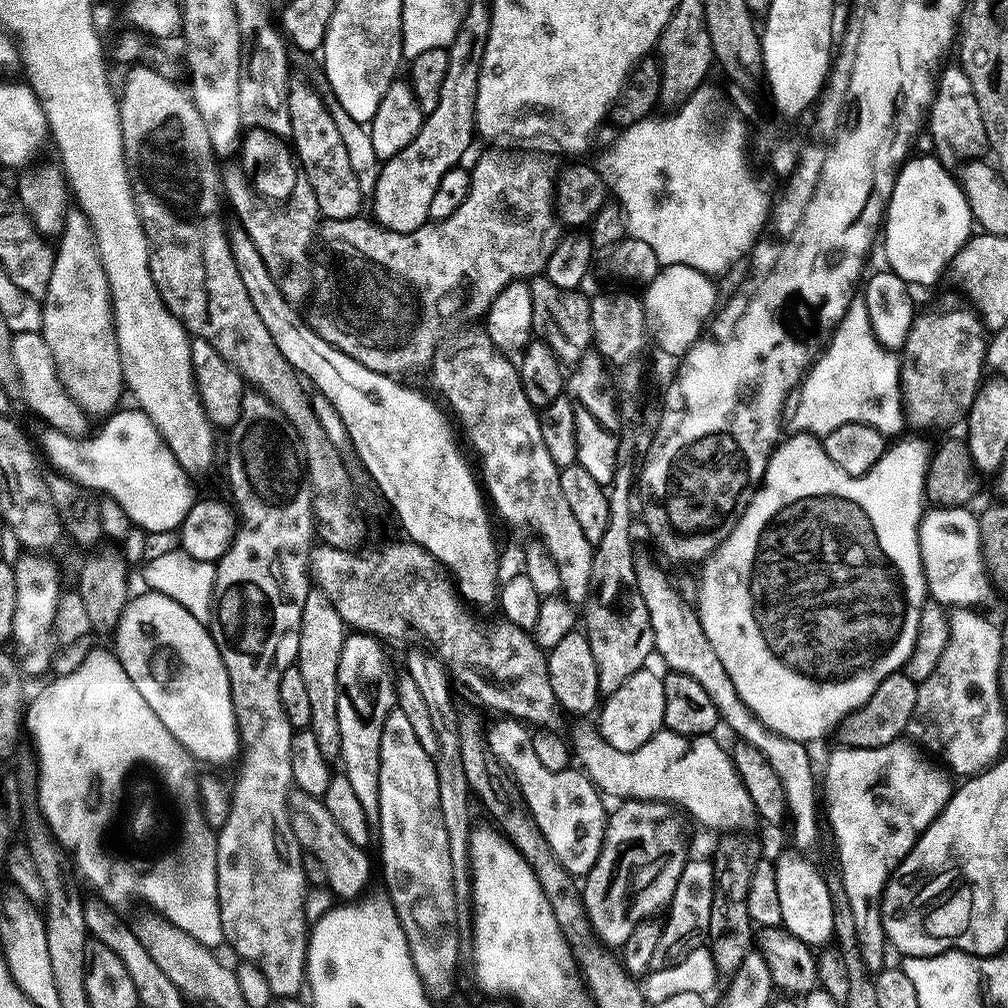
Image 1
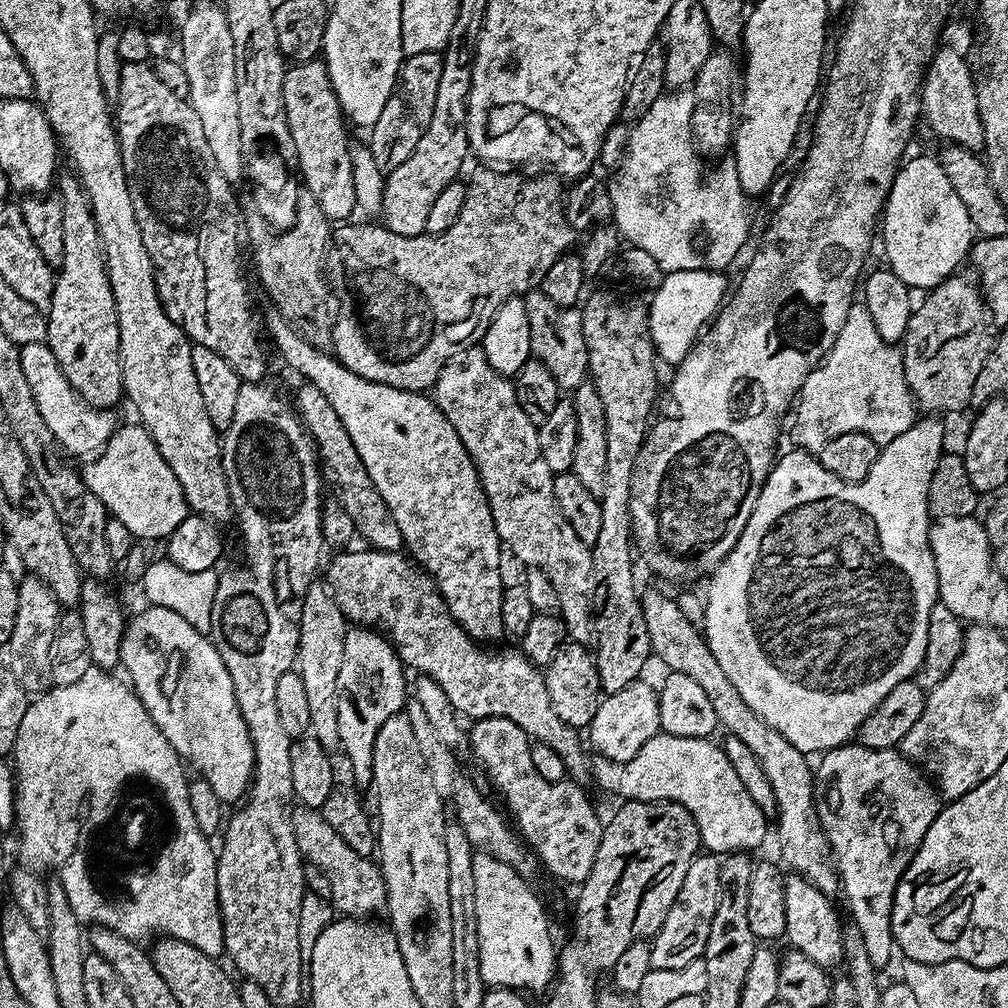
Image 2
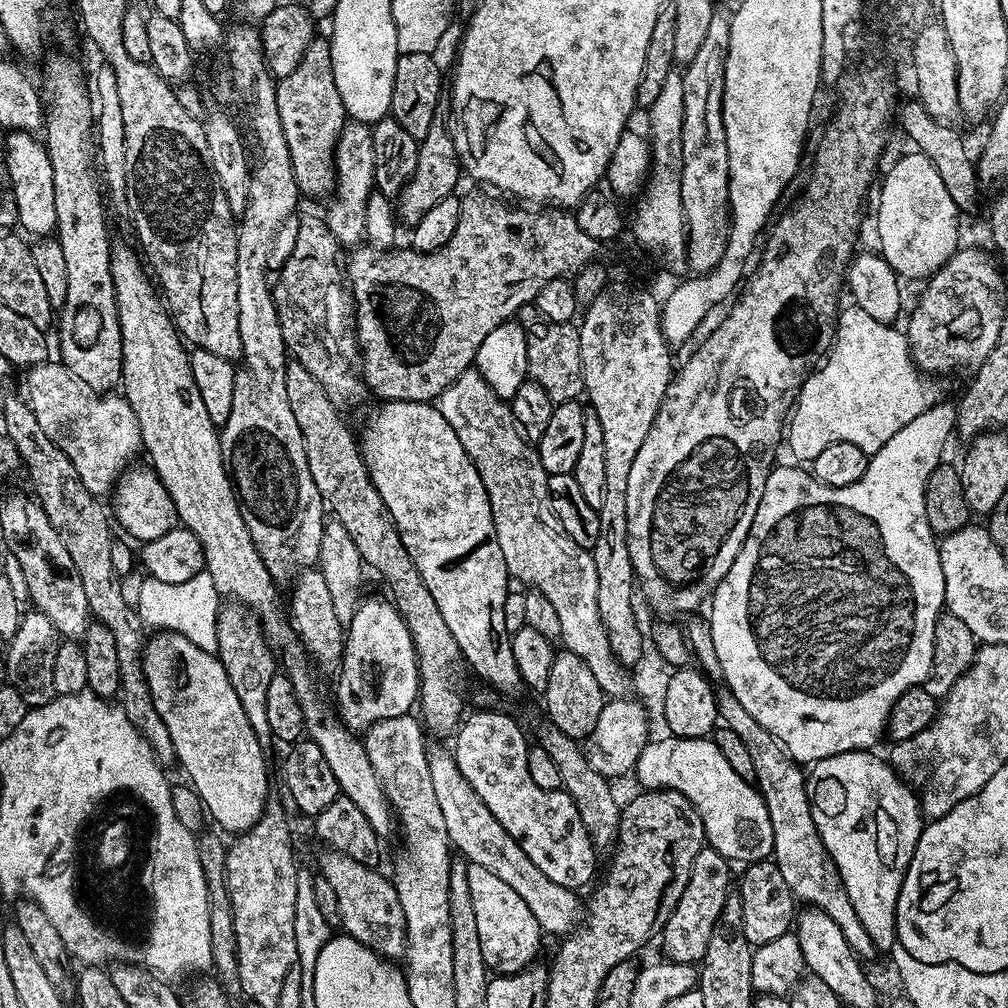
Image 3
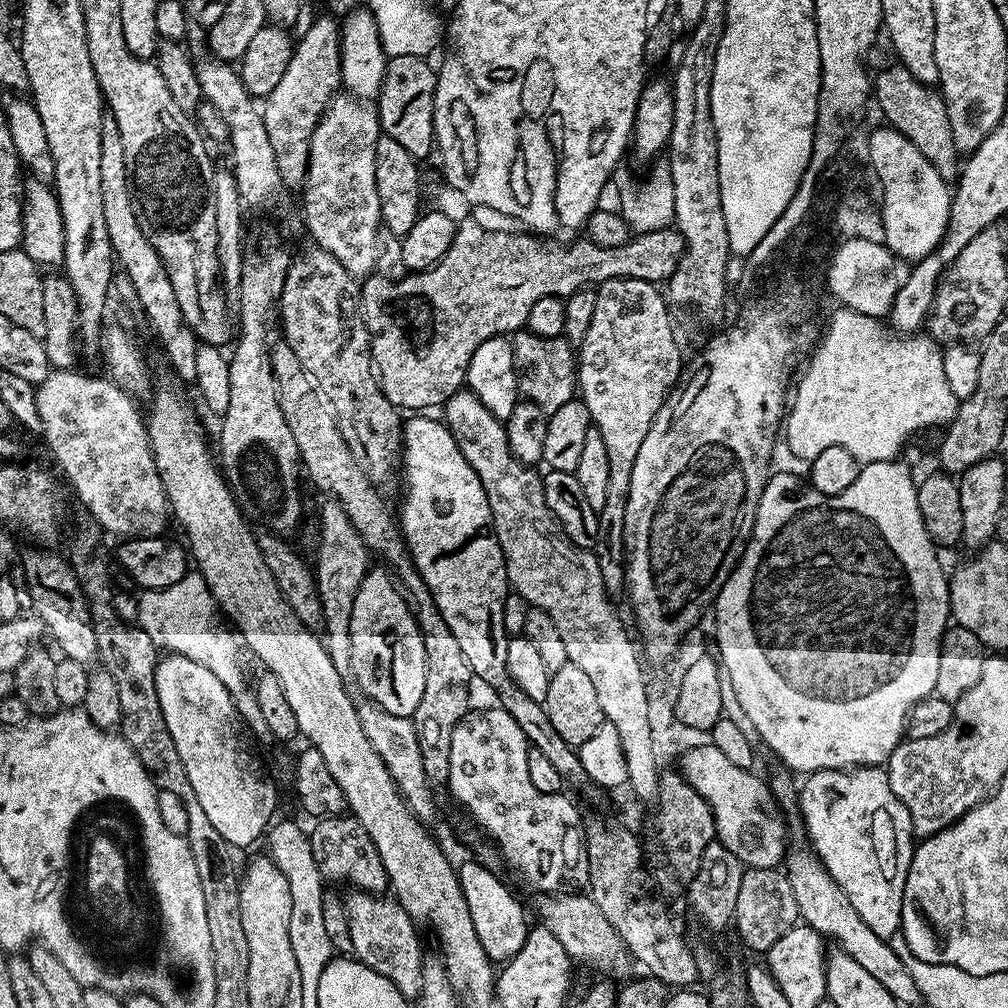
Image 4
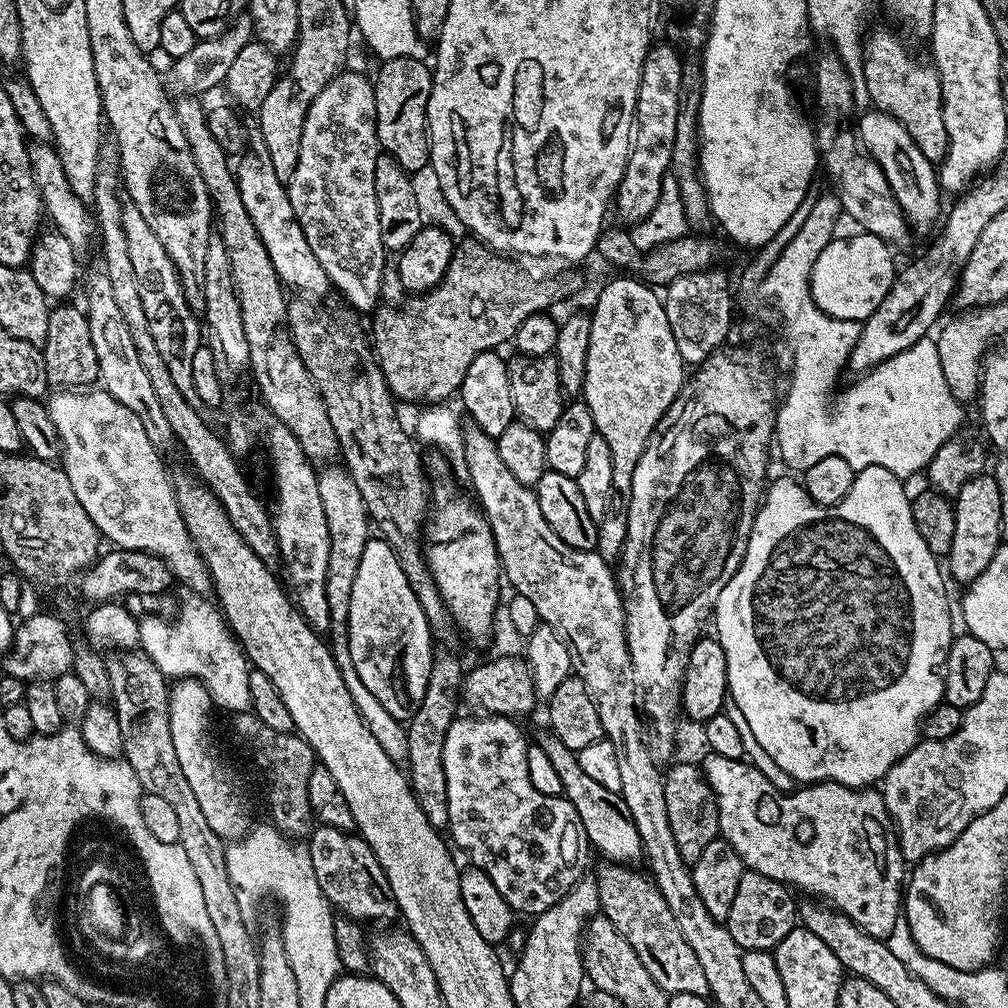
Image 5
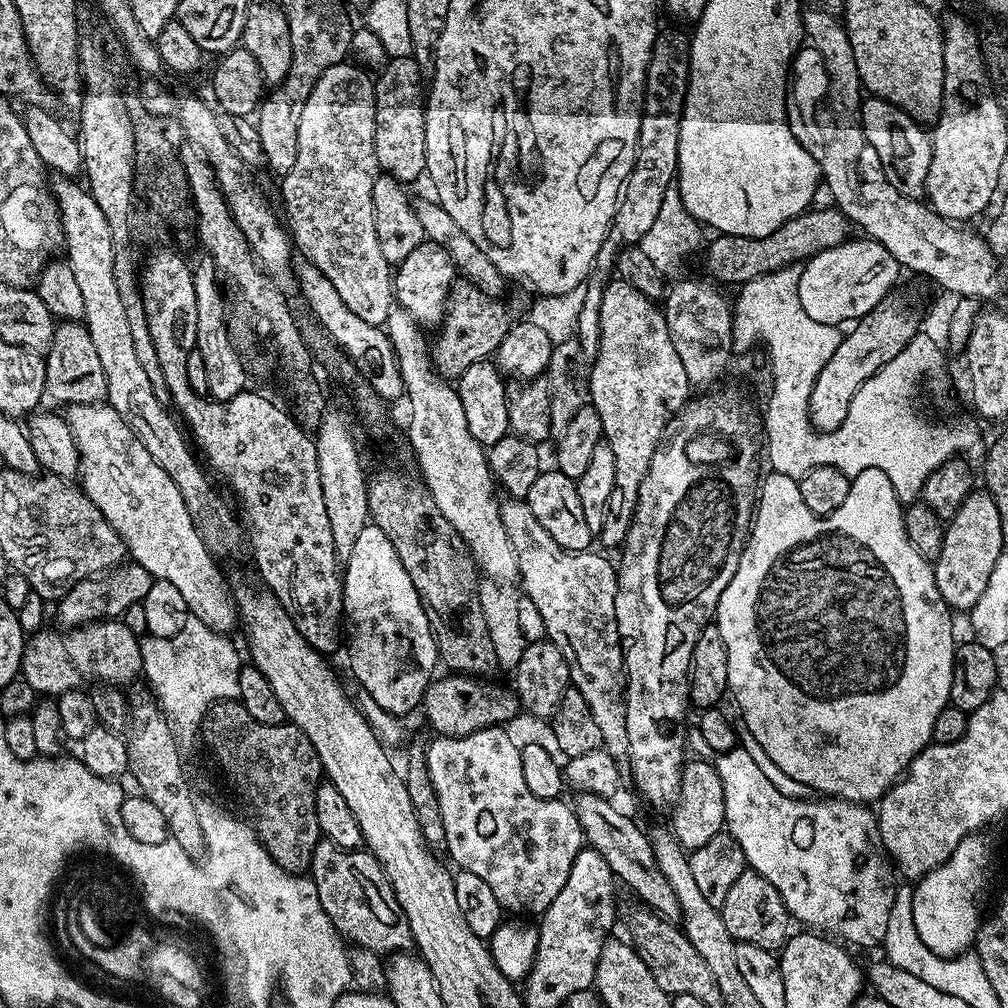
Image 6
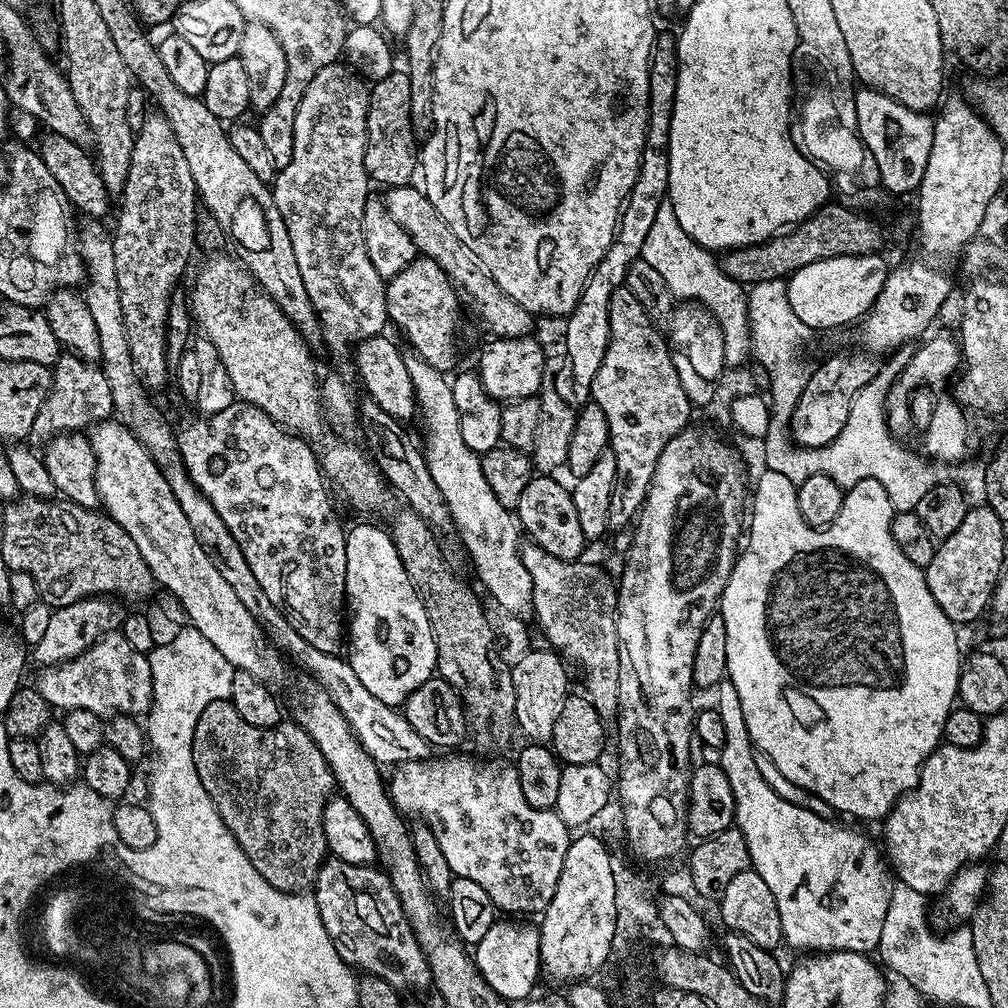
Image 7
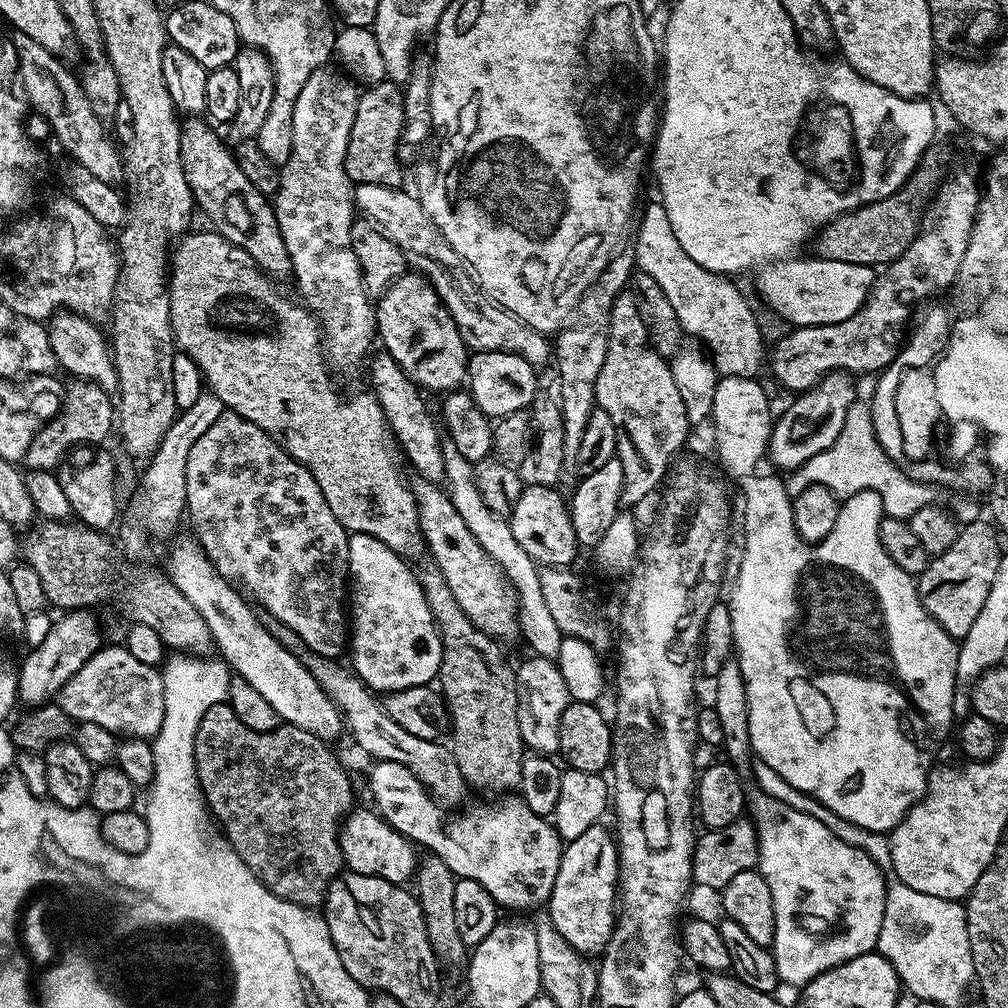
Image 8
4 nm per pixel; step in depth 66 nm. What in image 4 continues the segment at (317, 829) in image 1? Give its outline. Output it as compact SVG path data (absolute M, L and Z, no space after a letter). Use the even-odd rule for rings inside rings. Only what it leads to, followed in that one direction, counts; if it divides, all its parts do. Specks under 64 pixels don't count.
M352 890L349 893L344 900L344 908L355 959L382 974L382 978L389 980L405 998L419 997L426 953L416 933L417 923L395 899L375 900L372 897L375 895L368 890Z

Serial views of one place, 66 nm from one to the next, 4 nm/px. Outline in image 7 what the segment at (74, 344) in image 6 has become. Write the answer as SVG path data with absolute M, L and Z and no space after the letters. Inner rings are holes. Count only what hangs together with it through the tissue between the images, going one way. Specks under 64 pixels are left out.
M64 352L52 366L52 391L49 392L28 435L31 445L43 446L65 432L85 431L113 417L112 390L102 368L93 361L86 361L75 353Z

